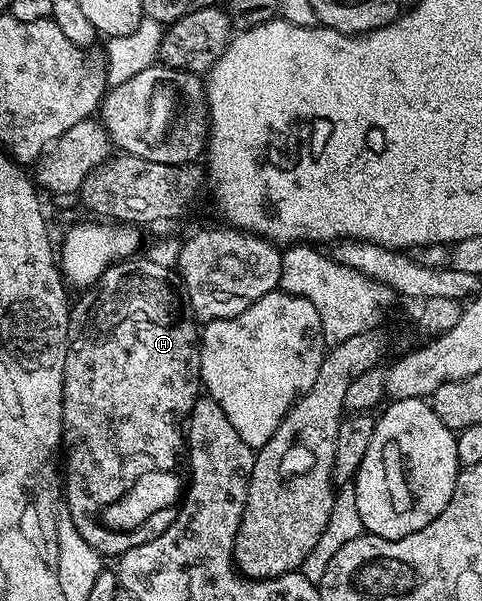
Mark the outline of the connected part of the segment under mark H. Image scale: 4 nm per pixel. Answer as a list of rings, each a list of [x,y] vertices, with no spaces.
[[[136,255],[120,259],[110,265],[99,276],[98,281],[82,294],[79,302],[70,306],[69,331],[67,332],[67,354],[63,372],[63,444],[62,456],[65,461],[65,509],[73,519],[77,531],[104,558],[118,559],[122,553],[149,539],[157,539],[175,521],[176,506],[185,493],[185,422],[190,418],[191,409],[201,396],[199,376],[199,343],[201,329],[187,300],[183,279],[174,268],[161,266],[147,255]]]

